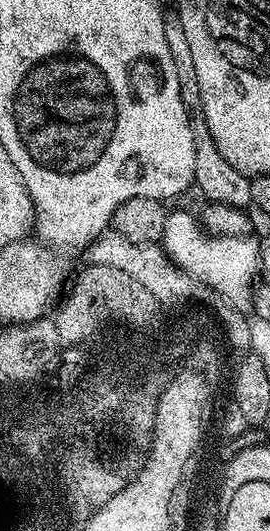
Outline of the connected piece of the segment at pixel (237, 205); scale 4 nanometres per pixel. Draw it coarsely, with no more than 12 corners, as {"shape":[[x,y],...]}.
{"shape":[[177,19],[165,40],[191,114],[194,188],[208,202],[246,210],[251,181],[217,151],[203,118],[193,51]]}

